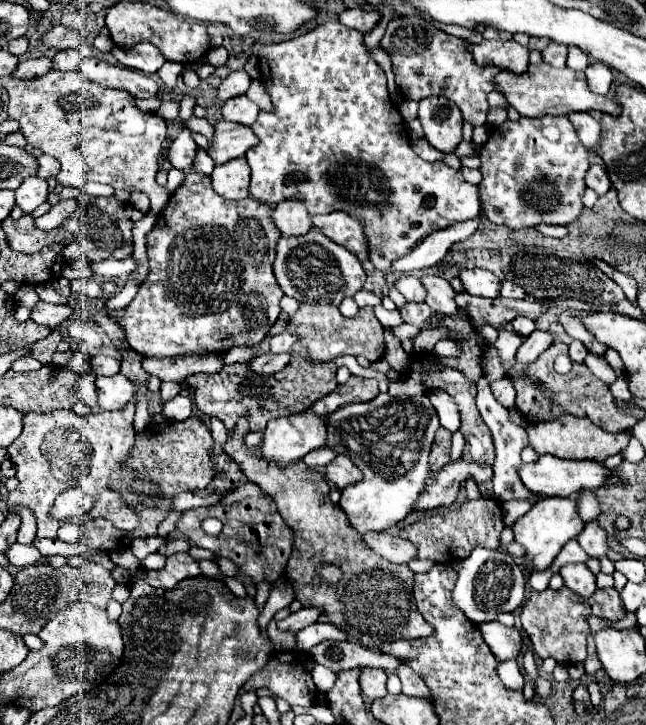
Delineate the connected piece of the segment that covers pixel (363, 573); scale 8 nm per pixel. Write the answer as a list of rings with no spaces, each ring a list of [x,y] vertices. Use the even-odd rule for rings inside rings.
[[[242,415],[222,449],[240,463],[248,481],[256,483],[276,501],[278,513],[294,533],[294,547],[286,575],[292,579],[296,599],[304,607],[322,607],[332,625],[348,633],[348,639],[366,647],[378,647],[382,641],[396,641],[398,637],[430,637],[434,629],[424,621],[412,599],[406,617],[406,587],[414,585],[414,573],[408,565],[394,565],[366,547],[362,535],[356,535],[356,531],[348,527],[344,511],[330,501],[330,485],[324,481],[324,475],[310,469],[302,459],[292,461],[290,467],[276,467],[276,463],[266,459],[258,447],[244,445],[248,431],[248,415]],[[320,563],[334,563],[340,567],[342,579],[336,585],[326,583],[318,575]]]

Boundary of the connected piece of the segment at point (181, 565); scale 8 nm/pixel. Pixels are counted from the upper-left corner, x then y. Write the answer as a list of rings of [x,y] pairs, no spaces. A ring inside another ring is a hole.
[[[188,553],[170,555],[162,569],[156,569],[156,571],[142,569],[144,581],[152,587],[162,587],[162,589],[172,589],[176,587],[178,581],[188,577],[198,577],[198,575],[200,575],[198,563]]]

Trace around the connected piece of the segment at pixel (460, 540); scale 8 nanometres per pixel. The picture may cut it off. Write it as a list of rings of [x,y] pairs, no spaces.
[[[476,499],[466,501],[458,509],[446,511],[446,519],[442,515],[434,515],[426,521],[414,523],[400,531],[400,537],[412,541],[418,547],[418,559],[430,559],[434,563],[448,563],[448,559],[466,559],[474,547],[498,549],[500,533],[504,529],[502,523],[502,507],[496,499]]]

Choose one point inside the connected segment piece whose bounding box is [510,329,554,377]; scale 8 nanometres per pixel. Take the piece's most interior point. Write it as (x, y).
(539, 341)

